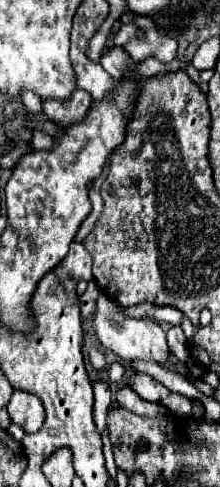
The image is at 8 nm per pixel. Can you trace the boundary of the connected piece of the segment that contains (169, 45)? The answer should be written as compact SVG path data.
M142 17L134 21L136 27L144 29L144 35L138 39L130 39L122 49L134 59L134 61L144 61L148 57L156 57L162 63L170 63L176 57L178 51L178 41L174 37L168 37L162 33L150 17Z

